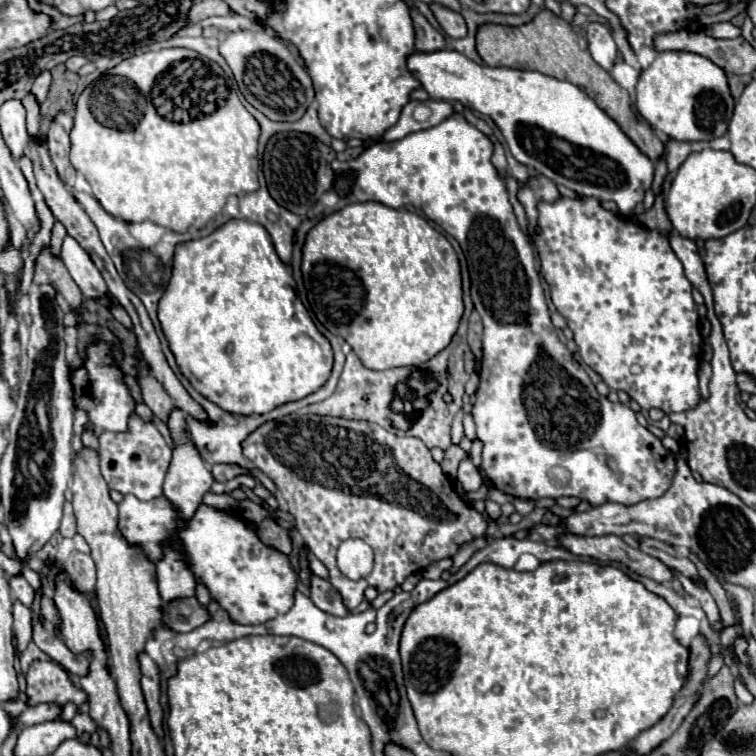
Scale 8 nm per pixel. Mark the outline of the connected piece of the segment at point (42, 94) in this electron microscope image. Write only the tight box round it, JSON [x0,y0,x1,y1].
[32,72,50,104]

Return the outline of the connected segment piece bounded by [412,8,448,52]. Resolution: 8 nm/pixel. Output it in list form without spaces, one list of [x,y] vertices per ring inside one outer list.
[[[412,8],[412,18],[416,26],[416,50],[418,52],[438,52],[438,50],[448,48],[444,36],[436,28],[432,28],[430,22],[416,8]]]

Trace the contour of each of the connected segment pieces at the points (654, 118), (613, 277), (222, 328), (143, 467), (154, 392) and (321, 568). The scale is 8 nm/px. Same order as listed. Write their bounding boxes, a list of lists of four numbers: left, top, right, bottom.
[[636,50,734,142],[532,196,702,414],[158,220,332,416],[100,414,172,500],[140,364,174,424],[306,548,329,579]]

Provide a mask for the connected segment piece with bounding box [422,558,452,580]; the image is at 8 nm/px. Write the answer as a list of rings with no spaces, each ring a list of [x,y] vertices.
[[[446,558],[446,560],[440,560],[440,562],[434,562],[430,564],[424,572],[422,572],[422,578],[428,578],[428,580],[438,580],[442,576],[444,570],[448,570],[452,566],[452,560]]]

